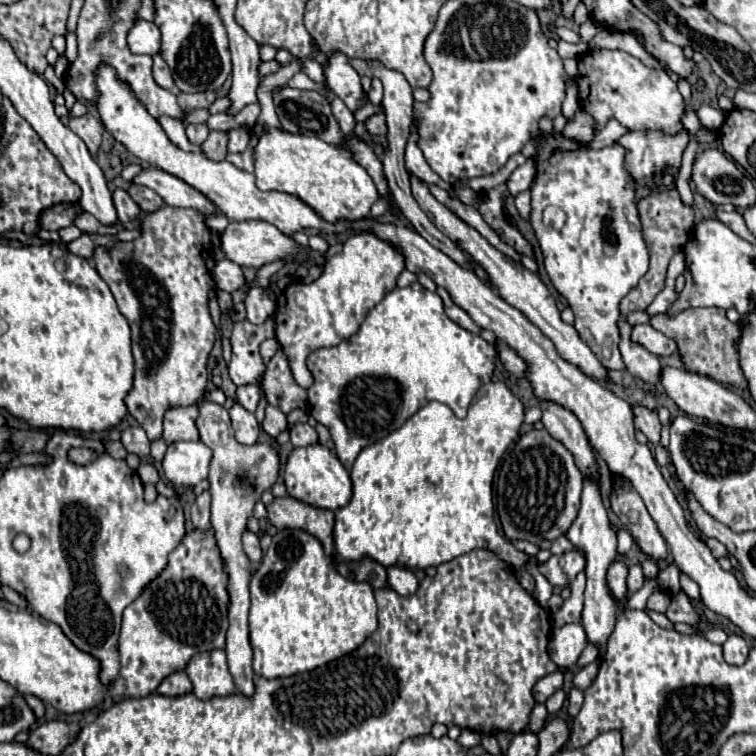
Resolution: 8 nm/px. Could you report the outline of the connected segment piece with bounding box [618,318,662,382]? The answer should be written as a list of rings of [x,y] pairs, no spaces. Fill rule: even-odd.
[[[624,318],[618,320],[618,328],[620,328],[620,354],[626,364],[626,370],[636,378],[642,378],[644,382],[658,382],[662,370],[658,356],[642,348],[642,344],[630,340],[632,324],[628,324]]]

